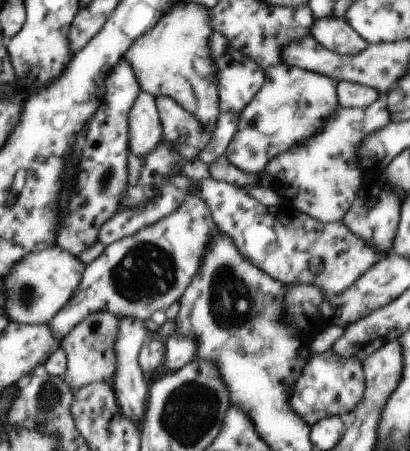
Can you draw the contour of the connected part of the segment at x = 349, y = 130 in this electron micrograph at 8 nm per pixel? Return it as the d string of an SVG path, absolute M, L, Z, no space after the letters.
M387 94L379 95L375 103L365 108L341 107L337 105L331 117L325 121L317 133L303 141L295 143L277 158L274 158L260 177L250 175L235 167L225 155L209 164L211 177L241 188L247 185L272 187L282 194L284 202L307 213L312 219L324 223L342 221L361 191L361 167L357 165L357 149L365 137L375 133L390 123L387 107Z

